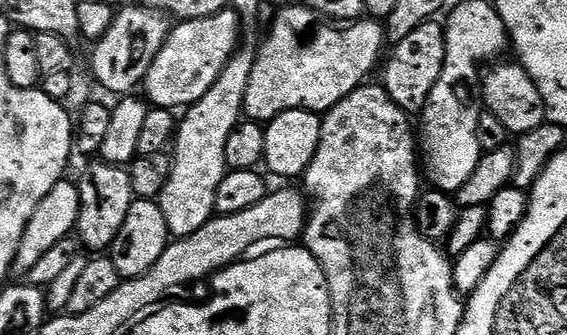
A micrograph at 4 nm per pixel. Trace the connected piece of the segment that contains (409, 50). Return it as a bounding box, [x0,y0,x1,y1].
[381,20,445,116]

